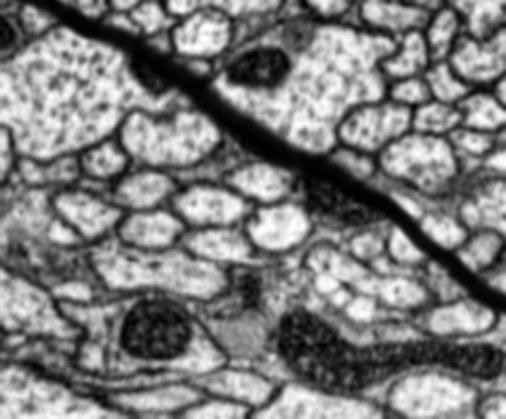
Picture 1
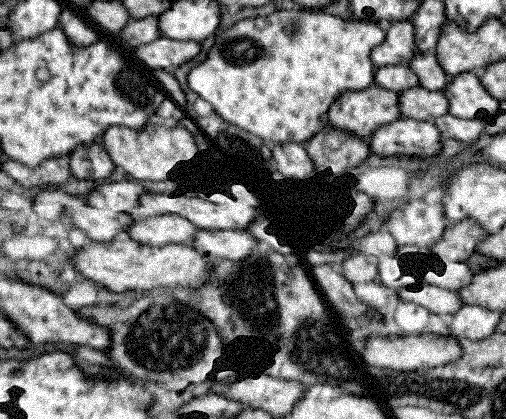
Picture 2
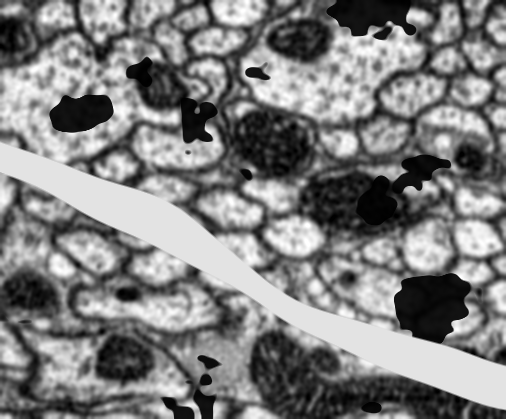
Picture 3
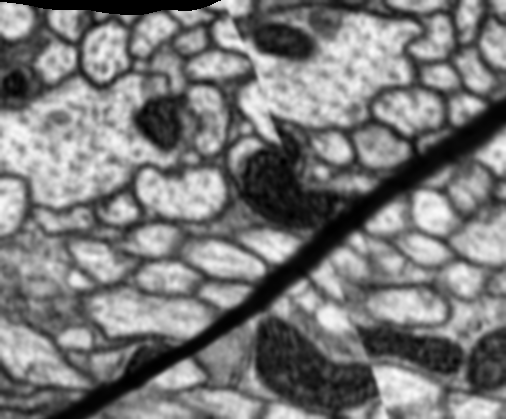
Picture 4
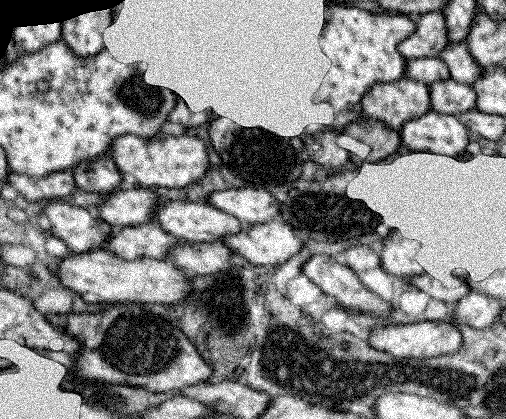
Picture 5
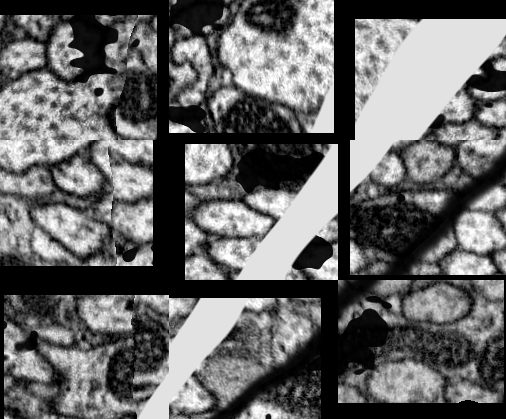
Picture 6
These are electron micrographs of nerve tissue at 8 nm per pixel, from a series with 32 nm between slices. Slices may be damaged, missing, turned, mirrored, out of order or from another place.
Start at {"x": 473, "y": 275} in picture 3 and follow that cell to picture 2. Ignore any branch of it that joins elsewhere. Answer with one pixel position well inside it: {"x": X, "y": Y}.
{"x": 441, "y": 303}

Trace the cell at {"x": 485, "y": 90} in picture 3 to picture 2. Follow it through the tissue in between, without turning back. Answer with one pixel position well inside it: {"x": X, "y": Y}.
{"x": 419, "y": 105}

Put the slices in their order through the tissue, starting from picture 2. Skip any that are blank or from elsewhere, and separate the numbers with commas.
2, 5, 4, 1, 6, 3

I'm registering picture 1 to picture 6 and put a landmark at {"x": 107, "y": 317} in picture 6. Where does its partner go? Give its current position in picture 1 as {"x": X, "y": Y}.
{"x": 126, "y": 272}

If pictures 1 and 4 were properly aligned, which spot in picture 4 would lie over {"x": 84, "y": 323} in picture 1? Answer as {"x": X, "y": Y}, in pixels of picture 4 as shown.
{"x": 88, "y": 372}

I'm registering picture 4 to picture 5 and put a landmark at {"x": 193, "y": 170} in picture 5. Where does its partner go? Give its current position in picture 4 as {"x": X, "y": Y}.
{"x": 211, "y": 202}

